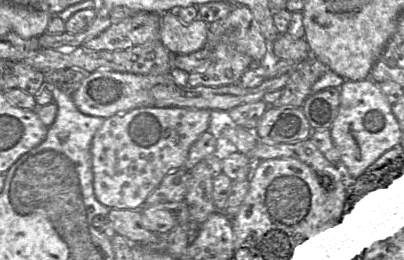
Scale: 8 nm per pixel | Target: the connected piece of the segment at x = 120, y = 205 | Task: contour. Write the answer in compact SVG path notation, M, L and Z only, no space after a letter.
M150 106L135 108L104 119L91 144L96 199L110 209L142 209L148 196L160 185L164 177L171 171L184 167L190 147L208 131L210 116L209 109Z

